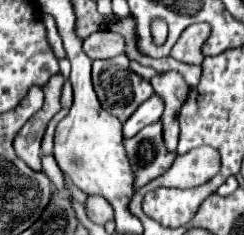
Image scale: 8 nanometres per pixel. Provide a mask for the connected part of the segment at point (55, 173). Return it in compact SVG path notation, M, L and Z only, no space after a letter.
M48 154L48 156L42 156L42 172L52 180L52 184L56 186L56 188L64 188L64 178L62 178L62 170L58 168L58 164L56 164L56 160L52 158L52 154Z

